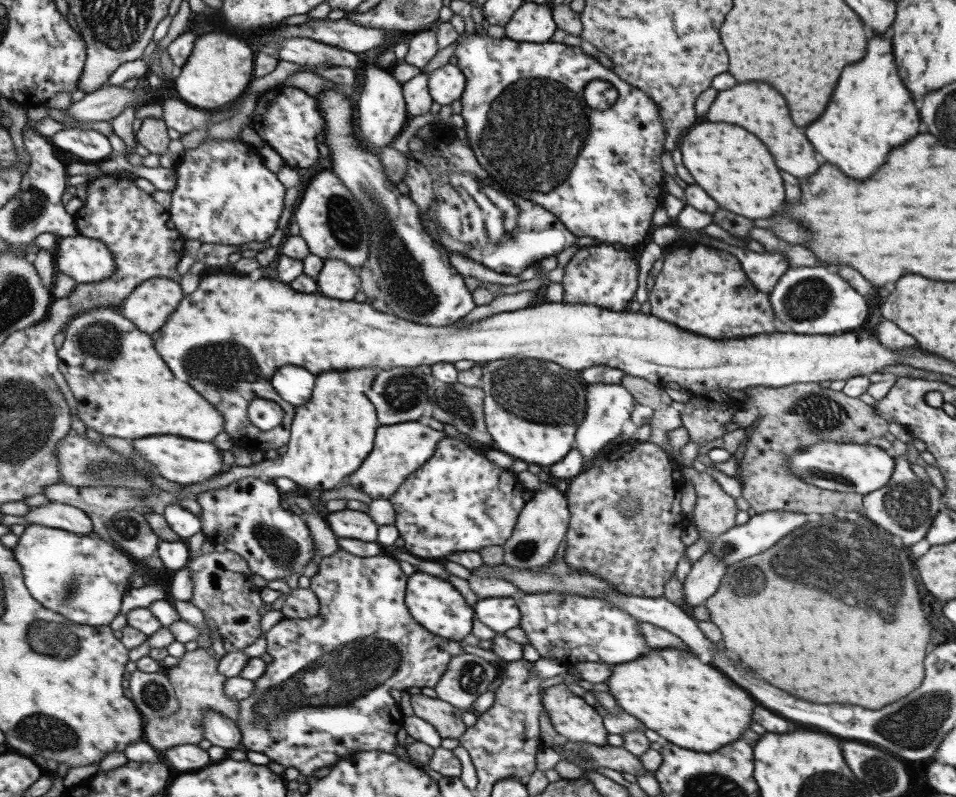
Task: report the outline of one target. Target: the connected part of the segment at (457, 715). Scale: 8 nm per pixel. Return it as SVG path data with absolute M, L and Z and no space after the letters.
M421 693L410 695L413 714L435 728L441 738L456 738L466 729L461 721L465 709L449 704L440 698L430 698Z

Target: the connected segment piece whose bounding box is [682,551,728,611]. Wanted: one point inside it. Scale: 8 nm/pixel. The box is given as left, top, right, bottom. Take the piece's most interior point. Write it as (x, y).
(704, 577)

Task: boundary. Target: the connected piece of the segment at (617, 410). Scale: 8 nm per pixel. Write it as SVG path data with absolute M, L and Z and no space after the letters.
M586 384L585 415L574 434L574 446L583 457L586 467L595 460L599 453L604 453L611 446L614 438L621 433L621 426L629 420L634 408L633 397L626 388L617 384Z

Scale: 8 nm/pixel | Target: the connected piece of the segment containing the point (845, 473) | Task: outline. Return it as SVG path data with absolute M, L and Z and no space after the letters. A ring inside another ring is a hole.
M821 441L808 446L807 450L801 450L799 454L792 454L790 460L788 460L788 467L792 473L802 478L807 484L817 488L864 495L887 484L894 469L894 457L888 456L883 449L870 443L855 444Z

